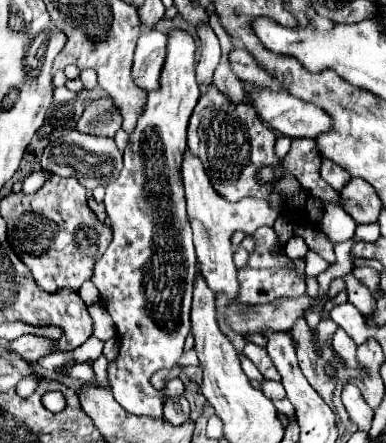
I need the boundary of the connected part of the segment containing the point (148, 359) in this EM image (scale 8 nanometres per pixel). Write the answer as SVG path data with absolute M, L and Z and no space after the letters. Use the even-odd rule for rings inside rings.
M170 29L166 45L166 61L162 67L160 89L146 93L144 111L136 123L136 129L130 133L130 141L124 149L124 169L116 181L106 187L106 213L114 233L114 239L106 253L98 259L92 273L92 283L98 287L104 307L116 323L120 351L114 361L108 363L108 383L114 393L114 399L132 415L162 417L166 398L182 396L185 386L180 378L174 378L163 390L154 389L150 375L158 369L168 369L178 363L182 355L184 339L190 331L190 303L196 277L196 253L192 245L192 229L186 215L184 187L180 177L182 149L186 147L186 127L192 115L192 109L200 97L200 85L194 77L196 65L196 45L188 31Z

